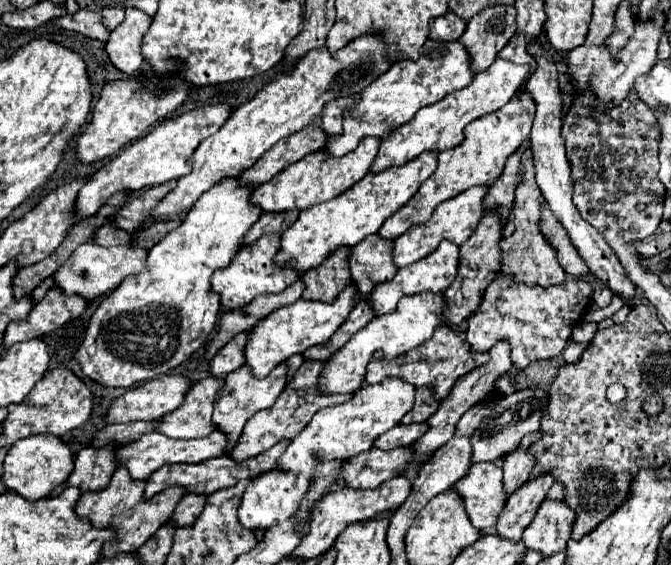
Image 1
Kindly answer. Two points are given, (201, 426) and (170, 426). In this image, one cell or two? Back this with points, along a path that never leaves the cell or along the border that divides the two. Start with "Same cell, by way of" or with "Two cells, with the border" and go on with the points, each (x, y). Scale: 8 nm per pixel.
Same cell, by way of (186, 431)

